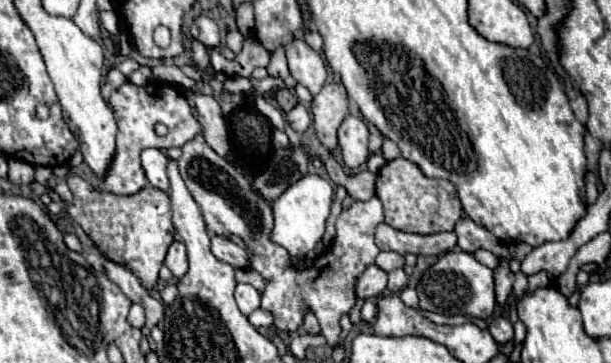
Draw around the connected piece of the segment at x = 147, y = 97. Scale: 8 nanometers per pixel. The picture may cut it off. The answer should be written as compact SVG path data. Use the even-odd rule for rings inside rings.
M125 82L117 92L109 96L109 106L115 114L119 134L117 134L117 154L109 174L105 176L105 188L113 194L135 194L147 186L147 178L143 176L143 168L139 164L139 152L145 148L171 148L183 146L187 140L195 138L201 128L193 116L193 108L187 100L169 84L151 82L147 86L135 86ZM161 122L167 126L167 136L155 134L155 124Z

